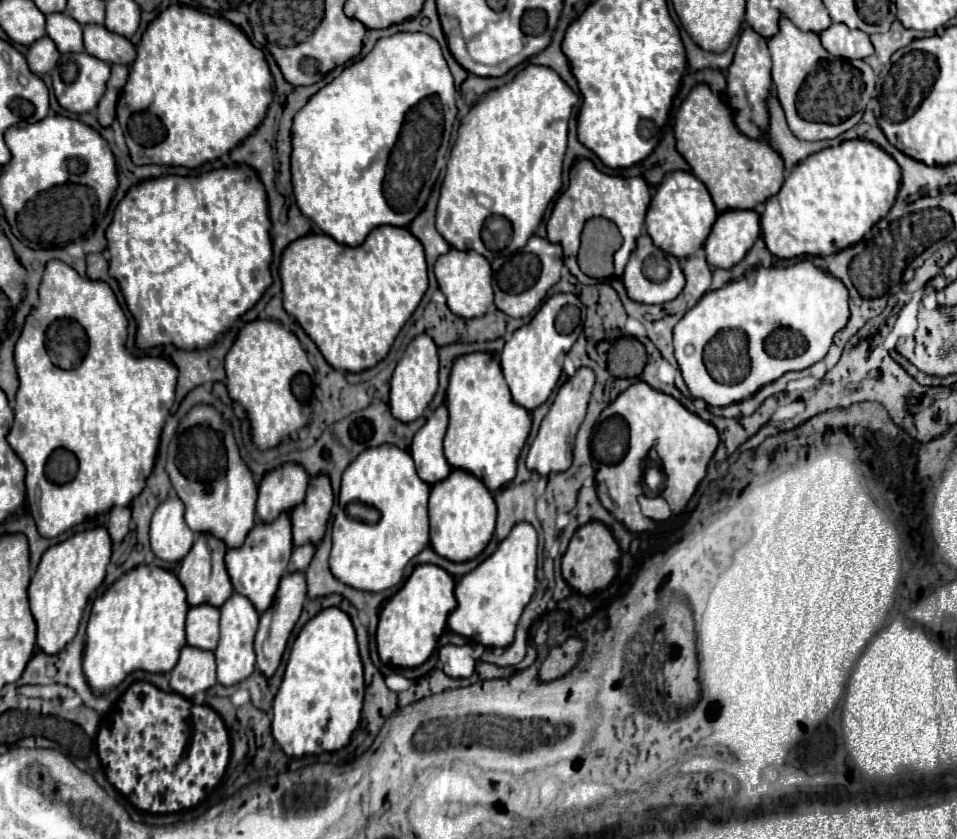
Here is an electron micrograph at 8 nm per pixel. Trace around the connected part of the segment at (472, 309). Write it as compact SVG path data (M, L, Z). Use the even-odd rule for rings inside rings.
M451 248L445 256L441 256L441 260L437 260L435 278L439 282L439 290L447 298L449 310L459 318L479 318L493 304L493 272L489 262L477 252Z

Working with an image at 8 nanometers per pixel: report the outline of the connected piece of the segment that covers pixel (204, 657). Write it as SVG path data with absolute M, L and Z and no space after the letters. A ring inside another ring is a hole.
M185 646L181 650L177 666L169 674L169 682L173 692L185 698L191 698L197 692L209 690L213 684L217 684L213 652Z

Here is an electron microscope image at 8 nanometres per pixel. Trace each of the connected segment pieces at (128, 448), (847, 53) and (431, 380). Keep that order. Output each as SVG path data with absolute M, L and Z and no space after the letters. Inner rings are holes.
M51 260L45 266L43 282L39 288L39 306L27 316L23 332L15 344L19 390L13 408L15 422L7 436L7 442L27 468L27 508L39 528L39 534L45 538L59 536L75 524L103 514L113 506L129 506L131 500L141 494L147 476L153 470L161 430L175 402L177 368L165 358L131 356L125 350L125 340L127 318L109 284L83 278L65 262ZM59 318L71 318L79 322L89 338L89 352L81 366L73 370L61 370L53 366L45 350L43 334L49 324Z
M831 24L819 34L825 50L837 58L863 60L875 52L869 36L861 30L851 30L845 24Z
M427 334L413 338L413 342L407 346L403 358L399 360L391 376L389 408L399 422L413 422L423 414L423 410L429 406L439 388L437 372L439 372L439 360L437 360L437 346L433 344L433 340Z

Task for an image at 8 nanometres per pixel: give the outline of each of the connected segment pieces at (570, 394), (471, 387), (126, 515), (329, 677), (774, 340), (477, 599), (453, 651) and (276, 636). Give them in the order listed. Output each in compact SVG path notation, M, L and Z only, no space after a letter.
M579 368L577 374L573 378L569 378L559 390L557 396L547 412L547 416L541 422L539 434L535 436L529 454L527 454L527 468L535 470L541 476L547 476L549 472L565 472L571 466L571 450L573 450L573 442L575 442L575 434L585 418L587 412L587 402L591 396L595 384L595 374L591 368Z
M473 352L459 356L447 388L449 428L445 434L445 458L451 468L479 478L489 492L501 490L517 474L517 460L531 430L531 414L511 400L497 356Z
M113 508L109 512L107 532L115 544L119 544L125 538L125 534L129 532L129 520L131 520L129 508Z
M339 608L321 610L303 626L291 646L283 682L272 706L275 742L291 758L345 748L361 720L363 690L363 664L349 616Z
M807 260L787 268L757 268L753 272L753 280L743 278L739 282L727 284L725 288L707 292L697 302L697 306L693 306L677 322L673 330L675 360L681 368L683 380L691 396L705 400L709 406L725 408L729 404L735 404L753 396L759 388L763 388L769 382L775 382L785 372L805 370L813 366L827 354L835 332L847 324L849 320L847 302L849 302L849 294L847 294L847 288L841 284L841 280L815 268Z
M517 524L497 550L473 572L459 578L455 586L457 608L449 614L447 626L471 642L487 648L507 648L513 642L515 626L523 608L535 592L537 570L537 532L531 524Z
M443 646L439 650L441 668L451 678L469 678L475 672L475 658L471 646Z
M285 574L281 578L281 584L279 584L279 590L277 590L277 596L275 596L271 608L261 614L259 630L257 630L257 636L255 636L255 654L257 654L257 668L261 670L261 674L265 678L271 678L275 674L275 670L279 668L283 652L285 652L289 636L291 636L291 630L293 630L295 622L299 620L299 614L301 614L305 598L307 598L305 576Z

